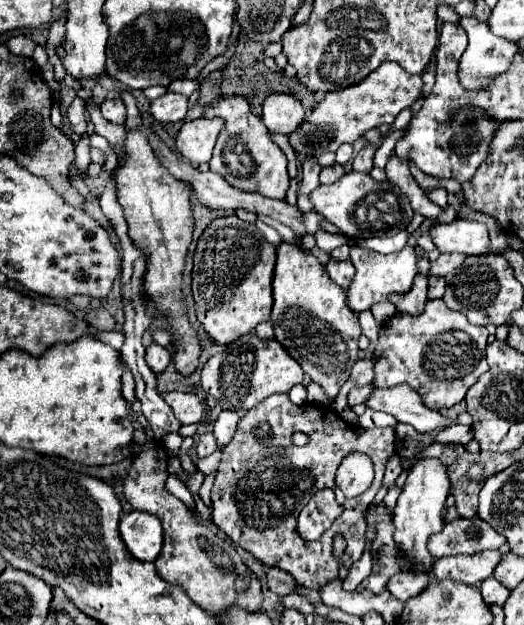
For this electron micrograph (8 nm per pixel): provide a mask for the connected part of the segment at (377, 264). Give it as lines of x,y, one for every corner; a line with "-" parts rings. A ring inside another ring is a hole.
354,245
350,251
350,261
356,267
356,275
352,279
352,285
348,289
348,297
346,297
346,305
354,311
354,313
362,313
368,311
372,305
386,301
390,293
406,293
412,287
412,279
418,273
416,267
416,255
412,247
404,247
396,253
376,253
364,247

